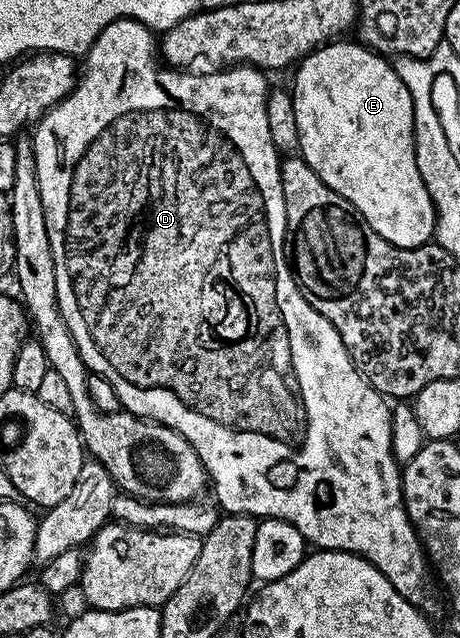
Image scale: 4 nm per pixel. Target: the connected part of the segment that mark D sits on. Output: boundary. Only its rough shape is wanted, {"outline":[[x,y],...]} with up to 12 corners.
{"outline":[[109,23],[34,126],[59,314],[224,514],[428,618],[269,84]]}

